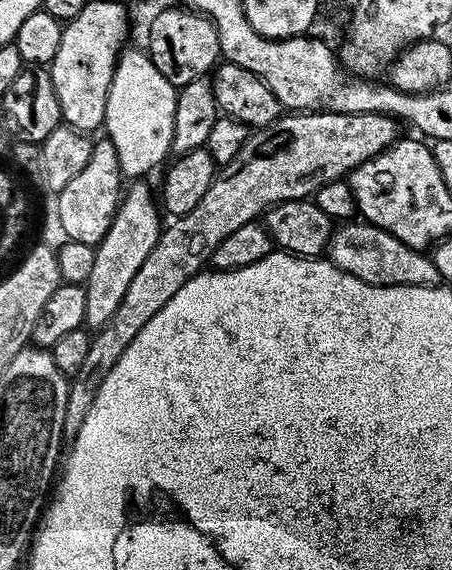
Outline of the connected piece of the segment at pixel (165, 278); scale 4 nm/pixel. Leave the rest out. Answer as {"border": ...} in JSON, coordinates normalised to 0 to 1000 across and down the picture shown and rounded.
{"border":[[[648,195],[588,226],[558,228],[538,258],[529,258],[529,272],[520,272],[511,286],[487,291],[440,358],[414,370],[414,377],[381,382],[358,400],[356,416],[343,433],[334,433],[334,447],[319,454],[305,481],[290,489],[254,553],[204,589],[190,633],[155,667],[139,770],[159,774],[170,767],[219,677],[290,596],[323,572],[325,561],[369,539],[378,518],[387,518],[405,496],[465,463],[476,433],[485,433],[511,405],[538,398],[538,391],[571,386],[602,360],[673,353],[690,347],[706,328],[770,312],[785,293],[881,246],[878,225],[878,207],[845,198]]]}

